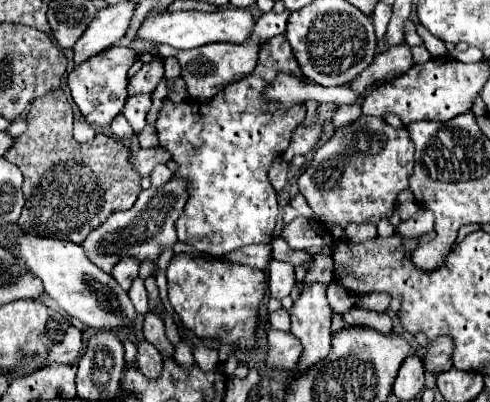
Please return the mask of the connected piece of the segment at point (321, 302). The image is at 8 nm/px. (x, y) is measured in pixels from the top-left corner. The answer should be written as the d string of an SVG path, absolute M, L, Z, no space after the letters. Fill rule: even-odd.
M311 284L303 290L303 294L299 296L299 300L291 306L291 334L295 334L295 338L299 338L303 352L301 358L295 366L295 370L291 370L291 378L297 378L299 374L303 374L305 370L309 370L311 366L323 362L327 358L327 354L331 352L331 314L333 310L327 304L325 298L325 284Z

